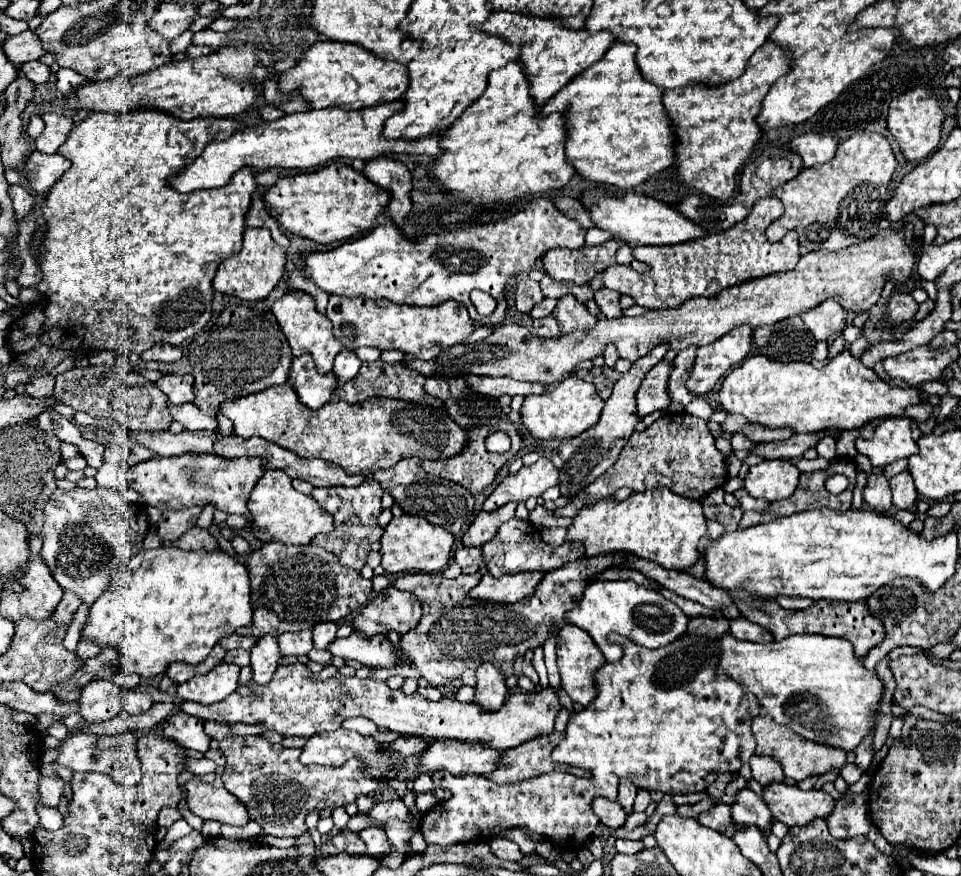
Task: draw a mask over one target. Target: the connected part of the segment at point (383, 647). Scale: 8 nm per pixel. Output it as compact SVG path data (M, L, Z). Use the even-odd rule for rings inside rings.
M352 632L348 638L336 638L328 650L332 656L352 658L366 666L380 666L380 668L398 666L390 642L384 636L374 636L374 640L366 640L364 636L358 636L358 632Z

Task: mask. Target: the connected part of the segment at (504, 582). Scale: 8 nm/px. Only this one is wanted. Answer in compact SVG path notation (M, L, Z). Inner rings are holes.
M520 572L502 578L484 574L482 582L470 590L476 600L494 600L500 604L512 604L522 598L530 598L536 586L544 580L544 572Z

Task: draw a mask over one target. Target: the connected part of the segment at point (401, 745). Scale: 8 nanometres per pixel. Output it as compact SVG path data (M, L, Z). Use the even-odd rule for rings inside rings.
M414 736L407 738L402 737L392 744L392 750L394 750L396 754L402 754L402 756L406 758L406 756L416 756L416 754L420 754L422 750L426 750L426 744L424 744L422 740L418 740L418 738L414 738Z

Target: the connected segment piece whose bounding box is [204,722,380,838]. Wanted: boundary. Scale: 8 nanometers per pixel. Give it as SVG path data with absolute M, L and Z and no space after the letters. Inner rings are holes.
M206 722L206 732L220 742L220 750L226 756L222 780L238 800L242 800L250 812L250 818L264 828L264 834L288 838L302 836L306 832L304 818L308 810L322 810L326 806L346 806L360 794L374 792L380 784L362 776L362 764L348 760L342 768L326 768L320 764L302 764L300 748L286 748L272 744L264 736L236 736L226 724Z

